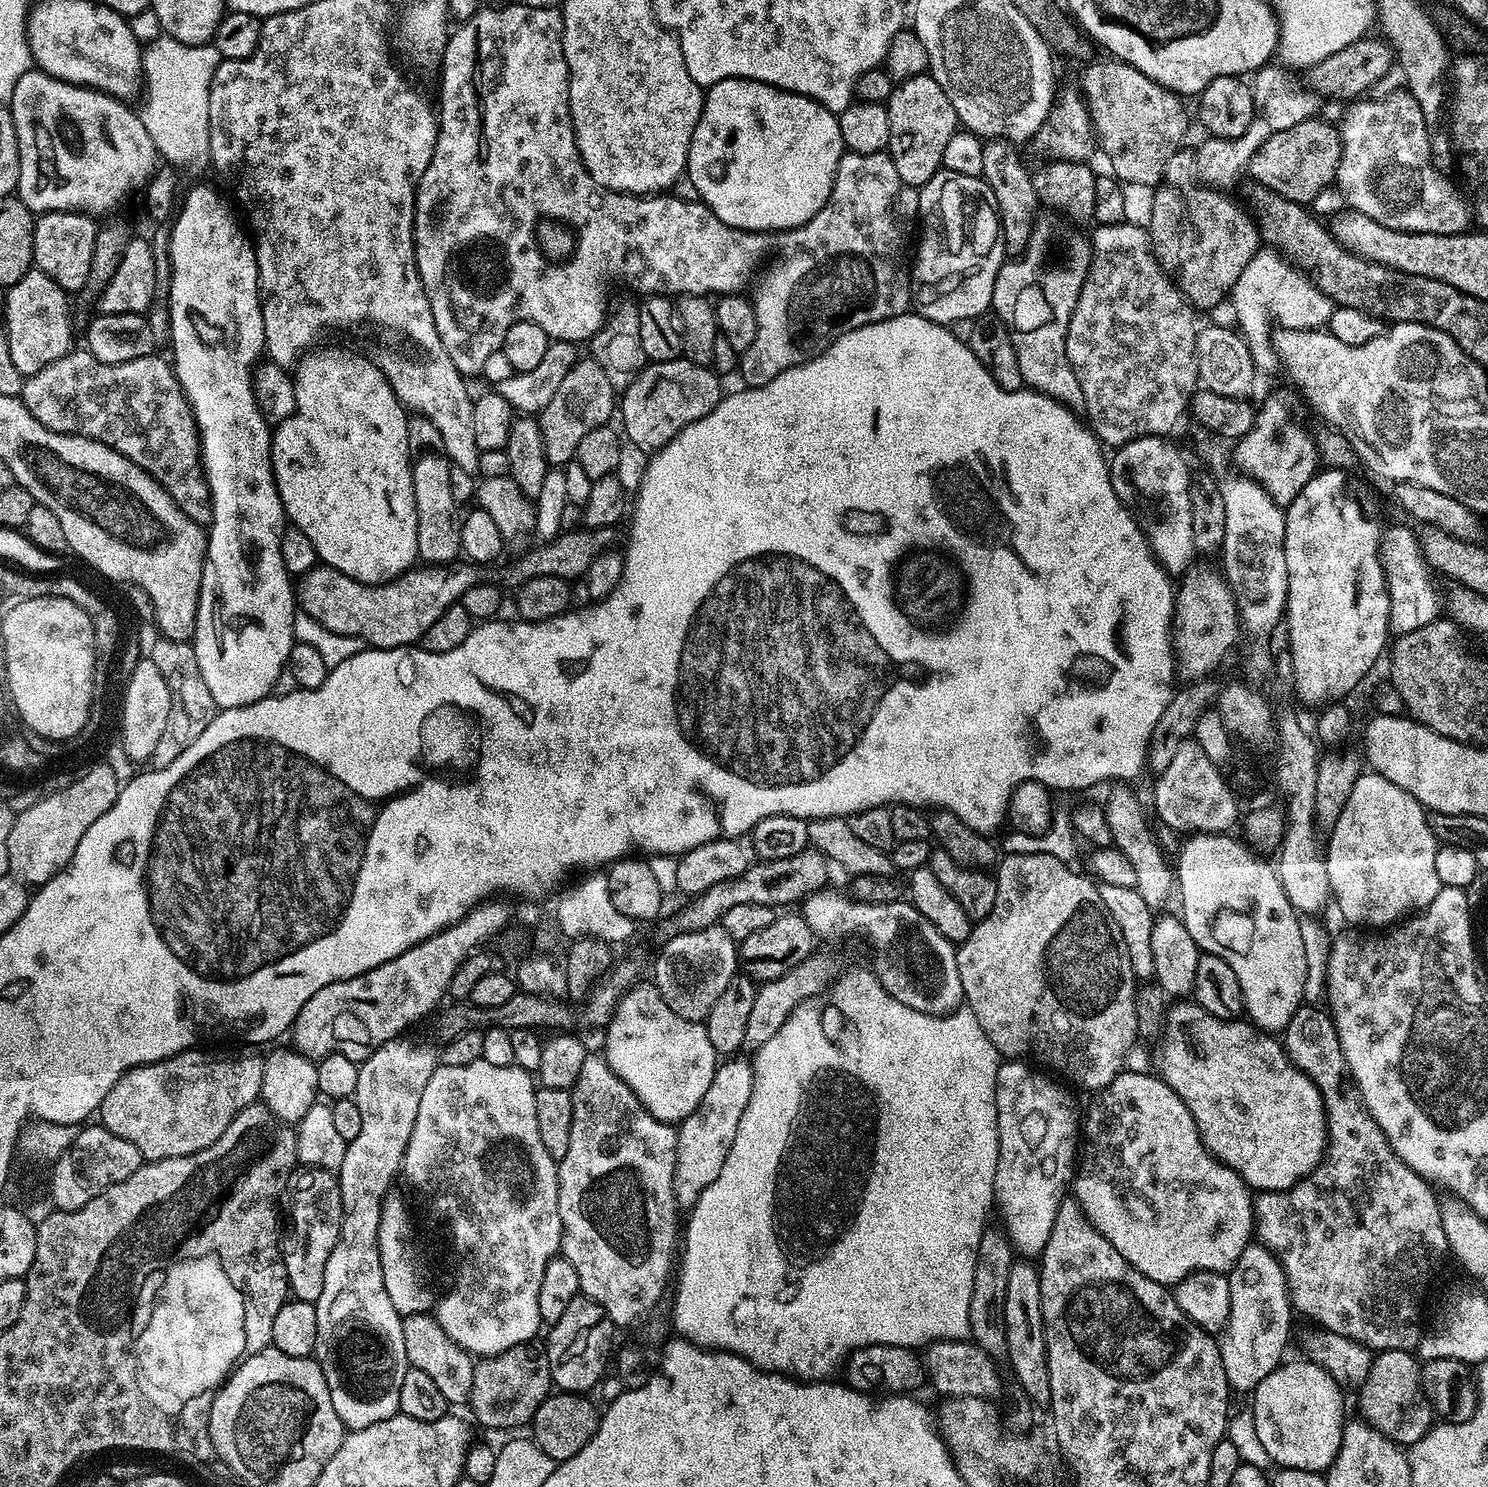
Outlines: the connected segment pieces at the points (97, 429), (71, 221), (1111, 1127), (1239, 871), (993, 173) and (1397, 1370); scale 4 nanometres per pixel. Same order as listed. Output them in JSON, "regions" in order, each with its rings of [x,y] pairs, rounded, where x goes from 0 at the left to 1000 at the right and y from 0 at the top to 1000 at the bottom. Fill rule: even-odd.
{"regions":[[[[47,235],[42,241],[34,243],[34,246],[26,252],[17,255],[13,267],[17,276],[35,291],[41,291],[45,293],[59,293],[61,296],[69,297],[92,312],[95,317],[100,317],[103,323],[112,330],[117,338],[129,350],[139,350],[142,346],[142,340],[134,311],[134,294],[115,244],[111,240],[110,242],[108,238],[103,238],[81,245],[69,245],[60,236],[51,236]]],[[[31,143],[24,146],[24,154],[23,155],[23,171],[22,171],[24,180],[28,183],[30,183],[39,192],[42,192],[43,196],[50,198],[54,193],[58,192],[60,184],[60,176],[63,174],[63,163],[66,151],[64,151],[63,146],[58,143]]],[[[754,720],[747,726],[743,732],[739,732],[733,738],[731,742],[731,748],[727,751],[727,771],[724,775],[724,782],[722,785],[722,793],[719,797],[720,804],[726,810],[726,812],[730,816],[730,819],[770,859],[783,865],[790,865],[794,861],[800,858],[802,855],[819,855],[825,857],[827,855],[829,849],[835,846],[835,841],[837,841],[843,831],[843,804],[839,796],[827,784],[822,783],[819,778],[812,774],[808,768],[805,757],[794,738],[779,723],[774,720],[770,722],[761,722]]],[[[804,560],[799,562],[798,565],[793,570],[793,576],[791,577],[790,581],[789,578],[789,594],[792,598],[792,605],[793,603],[793,612],[792,616],[795,619],[797,625],[800,627],[800,630],[804,635],[807,641],[813,643],[821,643],[822,646],[827,650],[827,652],[829,652],[829,655],[832,658],[832,663],[833,664],[833,669],[836,674],[836,681],[838,685],[843,689],[845,691],[849,691],[853,695],[862,695],[863,691],[867,687],[867,685],[870,685],[871,680],[877,675],[876,664],[880,657],[880,649],[878,644],[878,636],[875,631],[874,617],[872,615],[868,607],[864,604],[864,599],[862,599],[862,593],[860,588],[854,580],[852,581],[849,578],[846,572],[842,572],[835,564],[830,565],[830,562],[821,561],[819,560]]],[[[667,93],[660,101],[660,120],[667,129],[667,135],[669,137],[669,143],[672,145],[672,160],[678,170],[685,171],[691,164],[691,159],[698,145],[698,135],[694,116],[688,111],[682,96],[674,93]],[[697,140],[697,141],[696,141]]],[[[925,909],[922,913],[921,924],[918,924],[918,929],[913,935],[913,952],[929,964],[931,964],[931,967],[942,972],[948,972],[953,970],[953,967],[959,964],[964,957],[964,948],[954,929],[955,919],[955,915],[949,909]]]]}

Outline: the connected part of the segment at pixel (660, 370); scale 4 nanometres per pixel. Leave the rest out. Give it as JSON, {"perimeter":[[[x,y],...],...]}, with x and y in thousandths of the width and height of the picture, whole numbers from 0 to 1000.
{"perimeter":[[[459,241],[433,244],[429,254],[426,254],[426,257],[423,257],[423,260],[419,262],[415,269],[415,282],[417,280],[417,284],[419,284],[418,291],[421,298],[423,296],[426,301],[431,301],[431,303],[435,304],[435,305],[440,305],[444,301],[447,301],[459,288],[464,286],[464,284],[474,281],[474,278],[477,278],[477,276],[480,276],[480,273],[483,273],[485,268],[484,256],[478,250],[478,249],[478,247],[467,245]]]}

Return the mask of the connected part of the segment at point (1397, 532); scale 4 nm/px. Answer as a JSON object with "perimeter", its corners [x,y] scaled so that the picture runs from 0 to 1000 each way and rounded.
{"perimeter":[[[944,352],[931,354],[927,362],[927,377],[935,408],[933,421],[938,428],[953,424],[968,414],[969,403],[965,401],[965,393],[962,391],[964,385],[957,375],[957,367],[951,357],[949,358]]]}

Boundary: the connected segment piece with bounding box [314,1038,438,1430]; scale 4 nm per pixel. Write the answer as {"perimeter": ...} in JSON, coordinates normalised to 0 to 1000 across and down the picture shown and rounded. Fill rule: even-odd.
{"perimeter":[[[267,698],[259,701],[242,716],[241,730],[238,739],[241,744],[241,749],[243,752],[243,760],[241,760],[241,765],[234,767],[234,773],[230,779],[230,784],[227,786],[228,805],[230,806],[230,822],[228,822],[227,835],[219,849],[219,857],[216,859],[216,870],[212,876],[212,883],[214,884],[214,897],[212,898],[211,913],[215,917],[215,921],[219,927],[219,932],[222,935],[222,943],[224,943],[224,951],[227,951],[227,954],[231,957],[232,961],[234,962],[251,959],[251,956],[257,956],[269,950],[270,927],[273,927],[276,919],[273,913],[273,900],[270,900],[272,886],[269,884],[267,881],[265,881],[265,878],[262,876],[262,870],[259,870],[259,862],[257,862],[257,849],[254,843],[254,824],[255,824],[257,808],[262,800],[261,798],[265,791],[267,793],[272,782],[272,774],[276,768],[276,760],[278,760],[278,752],[281,749],[281,741],[284,738],[284,733],[286,733],[286,728],[289,728],[289,722],[292,722],[292,720],[294,718],[294,707],[292,704],[290,705],[288,702],[282,702],[280,699],[272,699],[274,698]]]}

